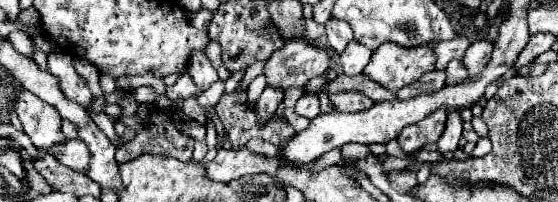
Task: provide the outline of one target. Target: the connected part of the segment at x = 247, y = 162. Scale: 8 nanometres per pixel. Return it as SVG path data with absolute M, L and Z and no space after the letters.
M241 148L241 150L219 150L217 156L213 160L203 160L201 162L205 172L207 172L207 178L213 180L213 182L231 182L231 180L237 180L245 174L257 174L257 172L267 172L273 176L273 180L283 186L277 178L275 178L275 172L277 168L281 166L281 160L279 158L265 158L265 156L259 156L247 148Z

